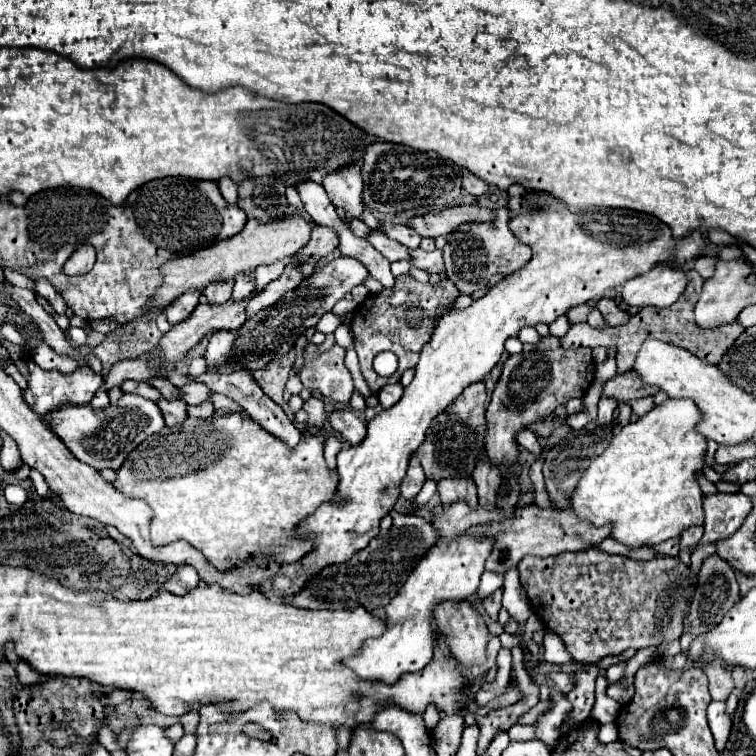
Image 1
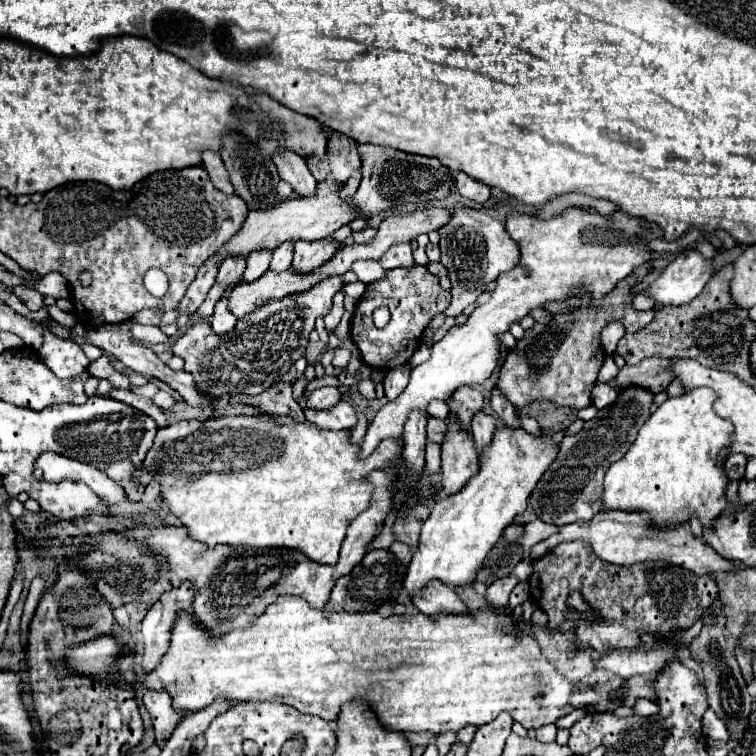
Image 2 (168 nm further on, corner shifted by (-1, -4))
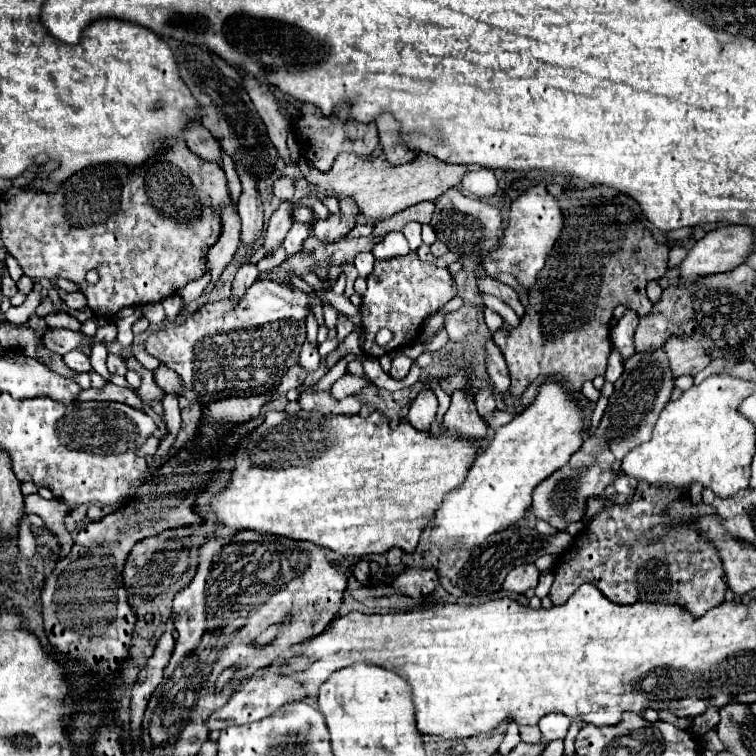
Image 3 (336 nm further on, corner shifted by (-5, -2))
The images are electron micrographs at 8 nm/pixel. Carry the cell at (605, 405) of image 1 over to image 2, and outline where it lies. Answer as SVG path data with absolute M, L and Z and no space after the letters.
M598 383L598 385L594 387L594 391L592 391L592 405L594 405L596 409L604 409L606 405L610 407L616 397L618 397L618 391L616 391L612 385L608 385L608 383Z

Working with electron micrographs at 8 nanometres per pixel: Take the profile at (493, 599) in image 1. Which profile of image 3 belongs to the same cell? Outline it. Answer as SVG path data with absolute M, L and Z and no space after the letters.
M534 563L514 567L514 569L508 573L508 577L506 577L502 589L504 589L504 591L512 591L512 593L524 593L524 591L534 589L534 587L538 585L538 575L540 575L540 571L536 569Z

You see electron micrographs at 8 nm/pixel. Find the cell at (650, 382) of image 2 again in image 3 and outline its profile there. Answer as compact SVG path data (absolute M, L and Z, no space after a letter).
M670 337L664 349L670 359L674 377L696 375L712 361L712 357L706 357L706 353L702 353L702 345L698 345L694 337Z

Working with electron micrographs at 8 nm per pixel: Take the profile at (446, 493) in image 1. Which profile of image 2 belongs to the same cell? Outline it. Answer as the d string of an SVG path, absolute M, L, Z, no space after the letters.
M450 417L450 429L442 443L442 491L454 495L464 489L472 475L480 469L474 441L466 431L460 431L458 423Z

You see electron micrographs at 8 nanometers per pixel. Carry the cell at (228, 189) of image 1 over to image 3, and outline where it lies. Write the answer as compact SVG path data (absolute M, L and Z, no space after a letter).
M188 123L184 129L184 139L186 145L192 153L206 161L220 161L220 147L216 139L210 135L208 129L204 129L200 123Z

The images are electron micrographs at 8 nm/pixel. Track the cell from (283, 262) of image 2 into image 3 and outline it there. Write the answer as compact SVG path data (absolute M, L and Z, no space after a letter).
M296 221L294 225L292 225L292 229L288 231L288 235L286 235L286 239L284 239L284 247L286 247L286 251L288 251L288 255L292 255L292 253L298 253L300 251L300 247L302 247L302 243L306 241L306 237L310 235L310 225L302 225L300 221Z

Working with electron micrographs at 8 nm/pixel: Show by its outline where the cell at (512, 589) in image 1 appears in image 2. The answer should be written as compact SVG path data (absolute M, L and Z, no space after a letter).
M554 723L542 725L542 727L536 729L536 739L542 741L542 743L552 743L556 739L556 731L558 731L558 727Z

